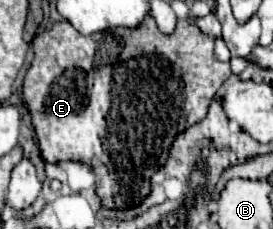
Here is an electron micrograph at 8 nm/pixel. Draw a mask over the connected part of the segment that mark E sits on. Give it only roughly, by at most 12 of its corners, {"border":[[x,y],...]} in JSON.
{"border":[[188,21],[36,35],[46,163],[106,209],[150,195],[228,63]]}

